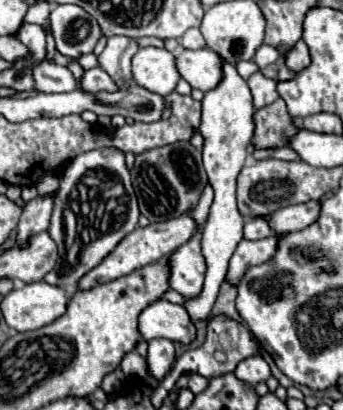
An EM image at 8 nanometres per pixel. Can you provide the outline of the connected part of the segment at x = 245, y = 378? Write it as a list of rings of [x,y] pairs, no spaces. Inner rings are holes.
[[[248,356],[236,366],[234,376],[240,378],[242,382],[246,382],[246,384],[256,386],[258,382],[266,382],[268,380],[270,366],[264,362],[262,356]]]

